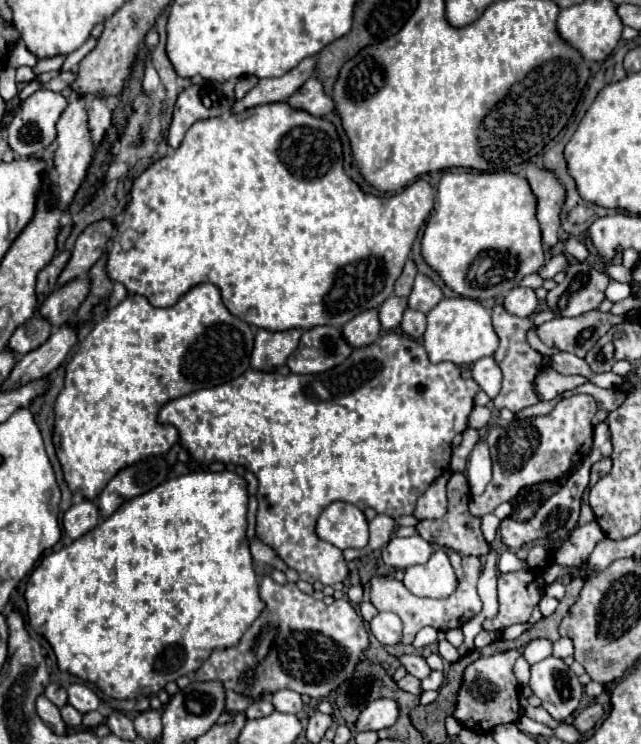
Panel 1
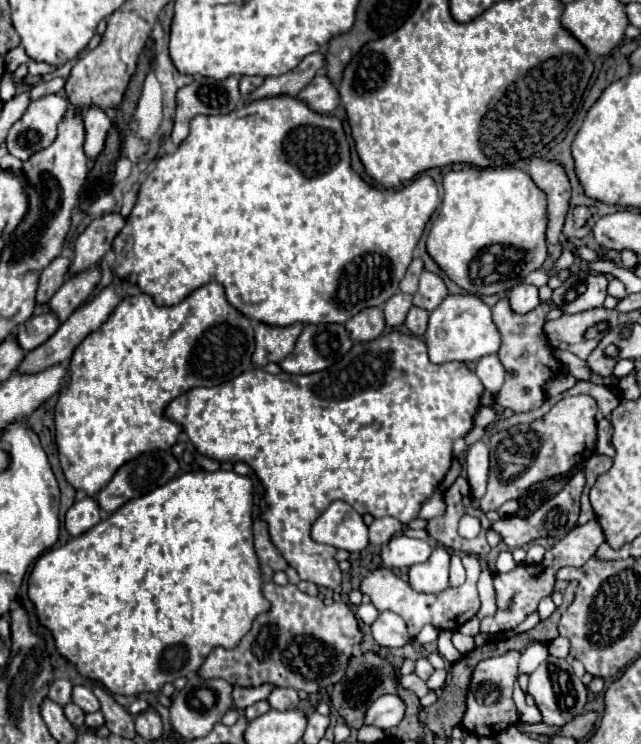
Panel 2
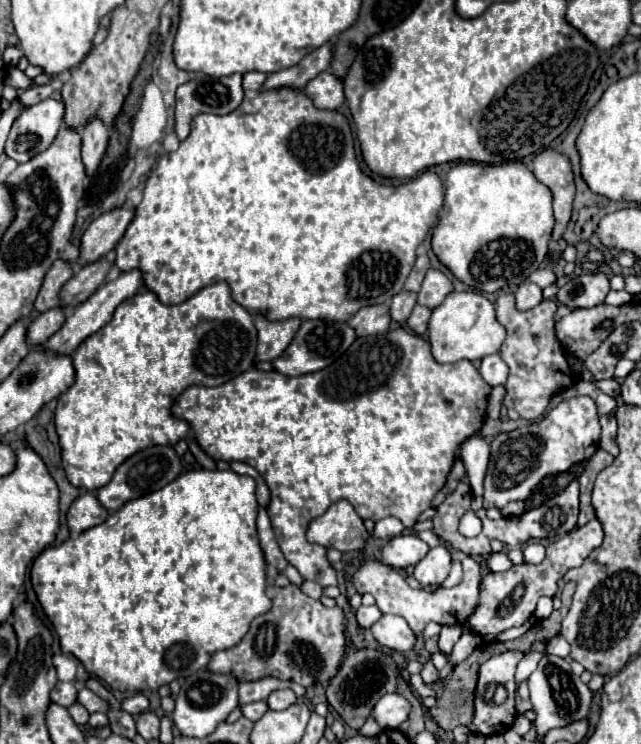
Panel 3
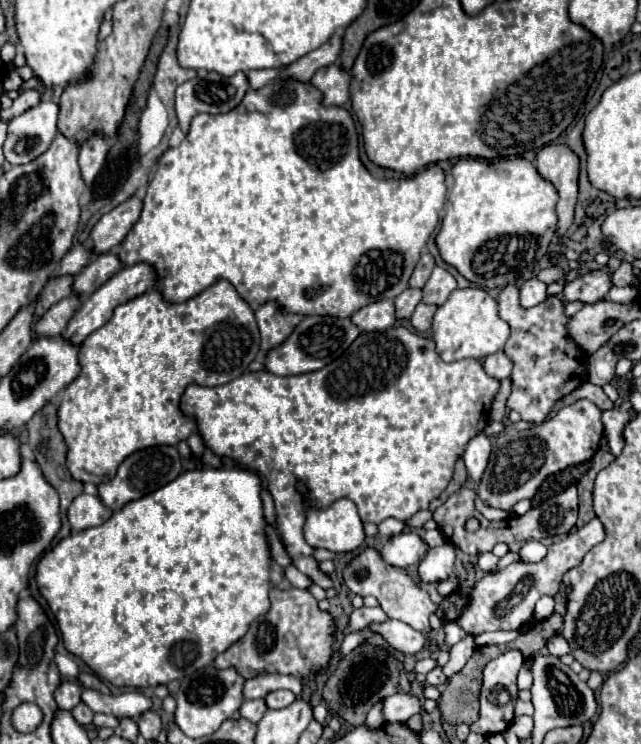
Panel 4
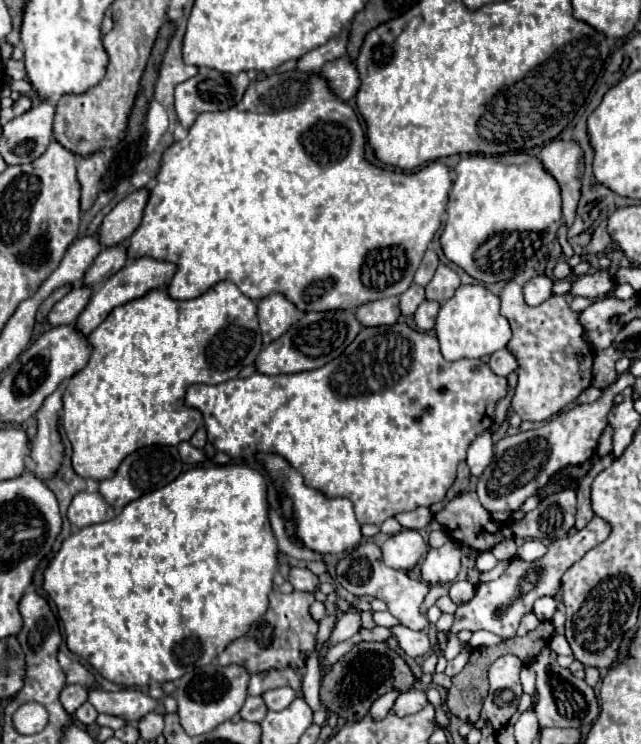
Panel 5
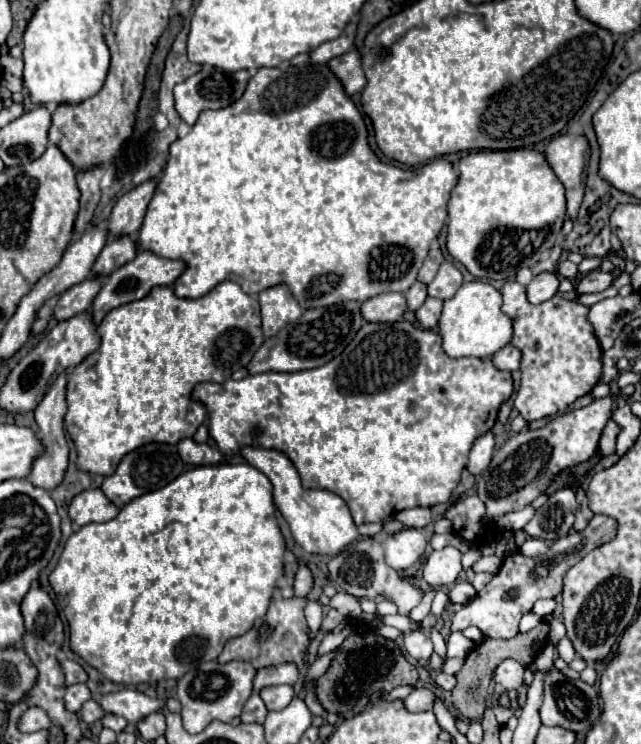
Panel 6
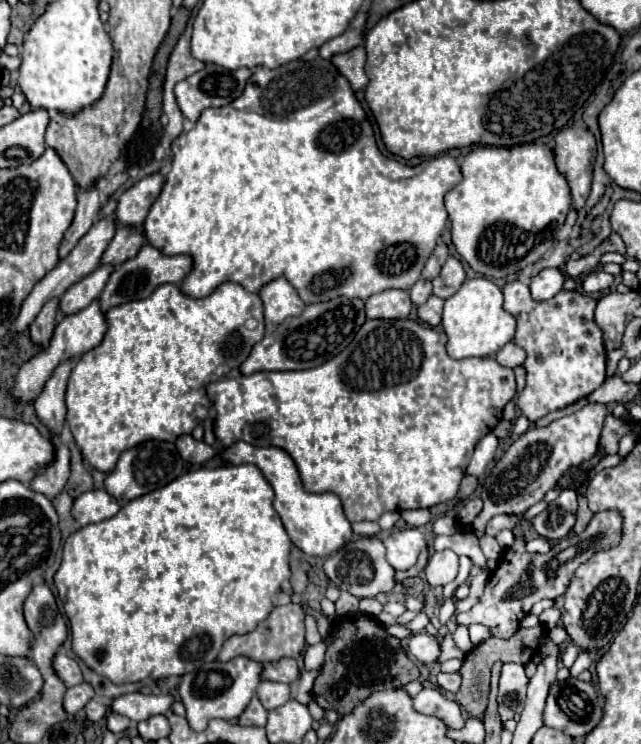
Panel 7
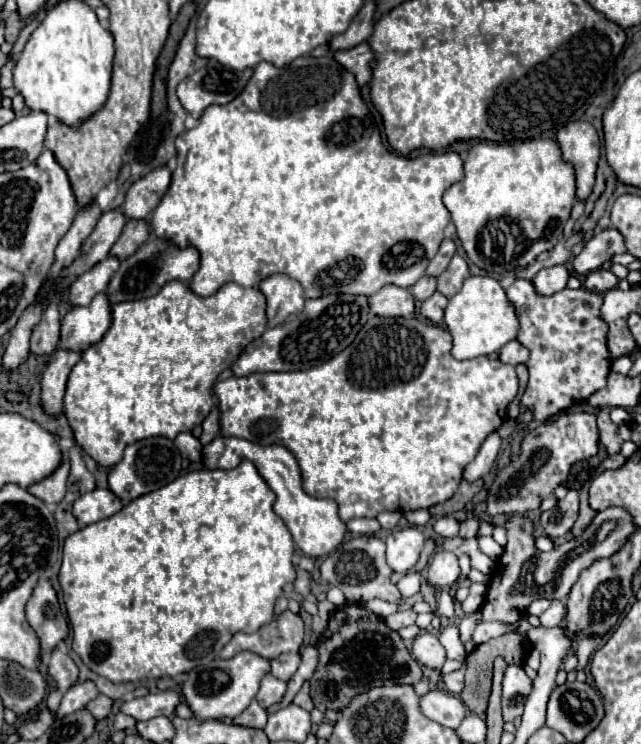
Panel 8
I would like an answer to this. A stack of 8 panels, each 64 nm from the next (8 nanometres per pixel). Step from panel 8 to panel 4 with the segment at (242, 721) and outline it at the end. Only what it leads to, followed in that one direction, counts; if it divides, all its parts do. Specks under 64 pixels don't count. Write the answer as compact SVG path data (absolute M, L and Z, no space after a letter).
M248 700L240 706L240 714L250 722L258 722L266 710L268 710L268 706L264 700Z

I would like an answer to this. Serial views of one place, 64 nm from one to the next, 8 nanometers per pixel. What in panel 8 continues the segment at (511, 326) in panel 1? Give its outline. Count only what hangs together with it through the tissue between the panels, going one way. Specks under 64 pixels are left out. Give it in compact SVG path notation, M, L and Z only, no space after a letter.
M514 280L506 296L520 320L516 340L530 350L526 362L530 380L520 402L534 414L534 420L544 422L550 414L576 406L606 386L610 352L606 348L608 328L600 318L600 294L586 288L564 288L552 296L538 296L530 280Z

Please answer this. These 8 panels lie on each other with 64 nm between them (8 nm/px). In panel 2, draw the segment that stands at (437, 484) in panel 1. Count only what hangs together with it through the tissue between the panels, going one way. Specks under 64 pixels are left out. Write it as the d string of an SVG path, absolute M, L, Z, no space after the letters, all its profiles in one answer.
M436 488L436 492L422 504L420 508L420 514L418 518L424 518L424 520L432 520L436 516L442 516L444 514L444 498L442 498L442 492L440 488Z

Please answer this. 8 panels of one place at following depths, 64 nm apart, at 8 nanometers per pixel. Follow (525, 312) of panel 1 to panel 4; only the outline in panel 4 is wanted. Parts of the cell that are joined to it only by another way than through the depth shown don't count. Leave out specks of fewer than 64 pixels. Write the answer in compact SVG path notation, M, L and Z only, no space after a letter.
M532 278L532 280L526 280L522 286L520 286L520 306L522 308L532 308L532 306L538 306L540 302L544 302L548 296L546 296L546 284Z

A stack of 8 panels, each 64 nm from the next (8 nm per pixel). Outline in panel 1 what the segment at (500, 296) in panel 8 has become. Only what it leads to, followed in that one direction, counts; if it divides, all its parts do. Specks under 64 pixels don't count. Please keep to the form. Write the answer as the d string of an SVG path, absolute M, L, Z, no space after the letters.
M444 298L428 312L428 328L422 336L428 358L436 362L454 362L470 366L484 356L492 356L498 348L498 336L490 322L490 310L470 298Z

